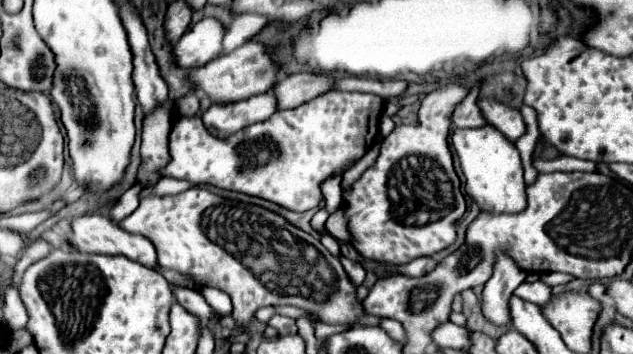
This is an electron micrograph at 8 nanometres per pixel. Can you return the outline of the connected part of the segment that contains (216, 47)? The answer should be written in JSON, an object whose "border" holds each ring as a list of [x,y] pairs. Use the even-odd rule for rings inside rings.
{"border":[[[206,17],[202,21],[198,21],[174,45],[176,65],[196,69],[198,65],[202,67],[204,63],[212,61],[222,51],[224,33],[226,33],[226,27],[214,17]]]}

